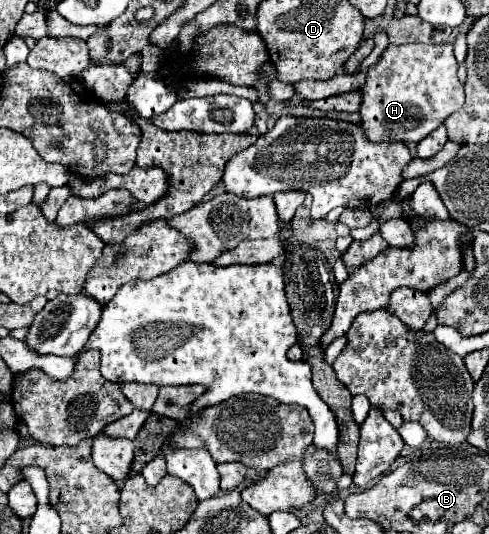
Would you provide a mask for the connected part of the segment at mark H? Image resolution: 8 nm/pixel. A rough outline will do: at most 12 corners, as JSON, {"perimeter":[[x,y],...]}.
{"perimeter":[[389,45],[361,127],[419,143],[465,103],[451,45]]}

